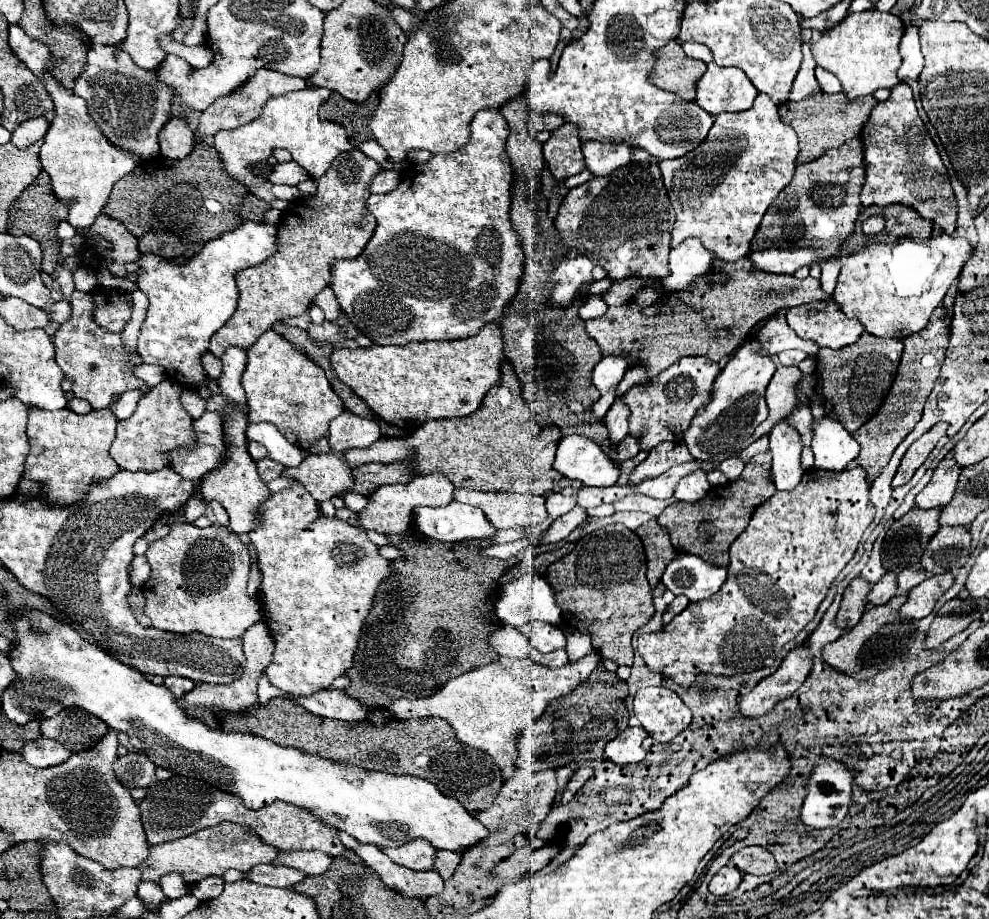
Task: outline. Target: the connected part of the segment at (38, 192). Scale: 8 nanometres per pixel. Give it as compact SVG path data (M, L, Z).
M44 171L38 175L38 179L32 185L28 185L22 191L22 195L10 207L8 233L28 235L40 243L40 247L42 247L42 271L48 275L52 275L56 271L58 261L60 261L60 241L58 241L56 229L58 229L58 223L66 217L68 217L68 207L54 197L54 193L50 189L50 179L46 177Z

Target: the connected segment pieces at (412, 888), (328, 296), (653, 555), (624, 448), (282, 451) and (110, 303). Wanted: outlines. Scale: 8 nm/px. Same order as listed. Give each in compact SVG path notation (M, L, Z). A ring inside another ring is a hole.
M338 831L338 837L344 847L358 853L360 859L368 867L372 867L380 879L394 891L398 891L402 897L416 897L416 899L428 899L432 895L442 893L442 877L436 871L410 871L406 867L396 865L388 855L382 853L376 845L358 843L354 837L350 837L344 831Z
M326 287L326 289L322 289L316 297L314 297L314 301L312 301L312 305L316 305L316 307L320 307L324 313L326 313L326 319L328 321L334 321L334 319L338 319L340 317L340 309L338 309L338 305L336 305L338 301L336 301L336 297L334 297L334 293L332 293L332 289L330 287Z
M656 519L646 521L636 529L636 535L642 539L644 549L646 549L646 559L648 559L648 571L646 577L652 587L660 583L660 577L668 563L678 555L676 549L670 543L670 535Z
M628 433L628 435L620 441L620 445L618 445L618 449L616 449L616 453L618 453L618 461L626 461L626 459L630 459L630 457L634 457L638 451L640 451L638 437L634 437L632 433Z
M248 423L246 437L262 443L270 453L270 459L280 461L286 467L296 467L302 461L302 451L286 441L286 437L272 423Z
M104 287L94 291L94 299L96 299L94 321L108 331L120 333L124 329L124 325L130 321L132 305L128 305L120 297L120 291L104 289Z

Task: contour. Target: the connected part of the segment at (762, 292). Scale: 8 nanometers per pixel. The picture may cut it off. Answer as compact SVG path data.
M748 257L734 263L720 261L720 271L728 277L726 285L708 285L706 279L698 279L690 291L666 293L646 309L638 307L634 301L628 301L622 307L608 307L602 317L586 321L586 331L594 341L598 341L604 357L624 353L632 357L632 365L646 361L650 373L658 375L676 359L686 355L704 355L718 363L722 357L732 355L752 327L770 313L784 307L798 307L814 299L832 297L822 291L820 279L814 277L800 281L794 275L754 273Z

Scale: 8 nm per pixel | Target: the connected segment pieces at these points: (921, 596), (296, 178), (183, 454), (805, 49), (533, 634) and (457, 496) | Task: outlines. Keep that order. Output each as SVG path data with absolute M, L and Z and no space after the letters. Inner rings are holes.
M944 573L944 575L932 575L930 579L922 581L916 585L916 589L910 591L908 601L902 605L900 613L908 615L912 619L922 619L934 611L936 601L952 587L954 575Z
M294 161L290 163L276 163L267 173L266 179L270 183L284 183L284 185L298 185L308 179L308 173Z
M204 413L200 419L196 419L194 431L198 441L196 449L178 449L178 453L170 453L170 467L178 471L178 475L200 483L206 473L212 473L222 465L226 457L226 447L222 443L222 421L218 421L216 413Z
M802 45L802 53L804 53L804 61L802 61L802 67L794 79L794 85L792 85L792 93L790 93L790 101L802 101L806 99L808 95L814 95L820 91L820 85L814 77L814 67L816 67L816 61L812 57L812 51L810 51L810 45Z
M532 621L532 623L518 627L518 631L522 631L530 639L532 647L538 649L540 653L552 653L566 645L564 633L556 625L550 625L550 623Z
M454 489L454 501L480 507L494 529L522 529L546 519L544 497L530 493L482 493Z

